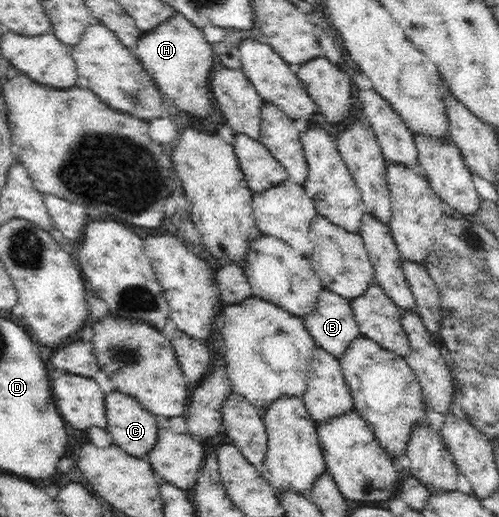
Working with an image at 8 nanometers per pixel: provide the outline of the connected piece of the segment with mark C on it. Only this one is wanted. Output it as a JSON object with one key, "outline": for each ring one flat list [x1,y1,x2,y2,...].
{"outline":[[120,391,105,394,105,412,107,434,128,456,141,458,155,446,158,421,136,398]]}

